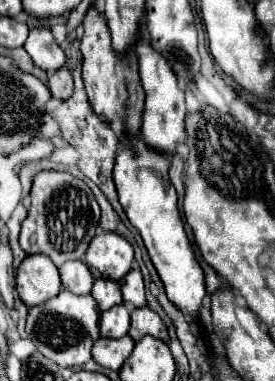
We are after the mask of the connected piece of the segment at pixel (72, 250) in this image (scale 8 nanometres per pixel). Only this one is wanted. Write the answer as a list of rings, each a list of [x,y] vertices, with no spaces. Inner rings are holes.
[[[45,170],[39,172],[33,180],[31,206],[21,226],[19,244],[27,254],[45,254],[55,262],[55,266],[61,266],[67,260],[79,260],[87,252],[87,246],[95,236],[97,224],[99,224],[99,204],[89,186],[67,172]],[[69,204],[71,204],[71,236],[69,236]]]

